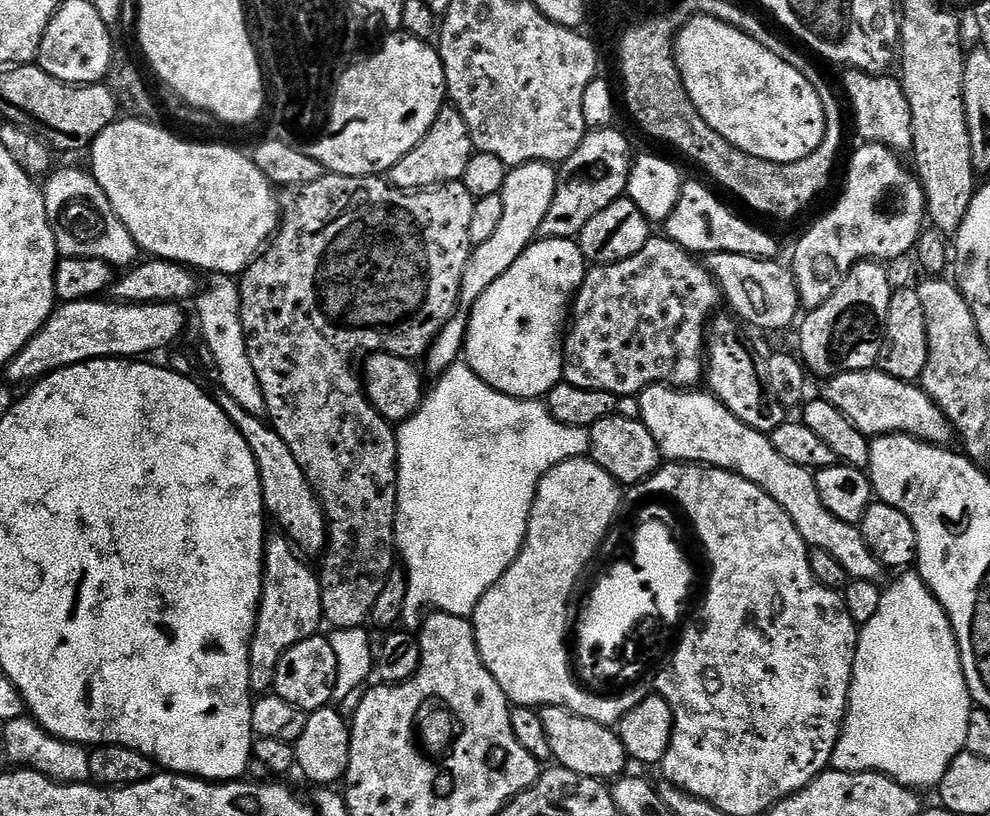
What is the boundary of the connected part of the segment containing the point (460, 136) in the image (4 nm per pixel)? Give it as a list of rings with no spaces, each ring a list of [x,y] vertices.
[[[445,106],[440,109],[438,118],[434,118],[434,126],[393,166],[388,169],[386,179],[394,188],[401,190],[431,190],[453,182],[463,181],[466,166],[474,155],[470,130],[466,130],[466,118],[457,108]]]

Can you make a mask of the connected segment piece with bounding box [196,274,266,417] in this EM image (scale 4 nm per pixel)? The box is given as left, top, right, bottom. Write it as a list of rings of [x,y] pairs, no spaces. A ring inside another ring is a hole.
[[[215,275],[211,280],[210,289],[206,296],[199,295],[198,322],[200,336],[212,351],[213,367],[218,370],[219,387],[224,388],[228,394],[251,416],[263,417],[266,414],[265,398],[261,386],[254,374],[253,363],[250,362],[248,347],[245,342],[245,332],[242,330],[240,318],[240,287],[239,283],[229,276]]]

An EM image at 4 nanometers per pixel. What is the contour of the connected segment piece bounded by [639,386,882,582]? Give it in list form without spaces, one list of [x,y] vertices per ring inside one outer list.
[[[653,386],[640,393],[640,419],[650,434],[654,434],[654,442],[658,442],[661,453],[672,462],[724,468],[754,482],[754,486],[770,494],[770,498],[786,510],[790,522],[794,522],[809,549],[826,550],[852,580],[879,581],[882,575],[880,563],[874,554],[870,554],[859,527],[842,522],[842,518],[834,518],[834,514],[822,506],[815,475],[807,468],[794,466],[794,462],[786,462],[786,458],[774,450],[765,433],[746,426],[715,396],[700,391]]]

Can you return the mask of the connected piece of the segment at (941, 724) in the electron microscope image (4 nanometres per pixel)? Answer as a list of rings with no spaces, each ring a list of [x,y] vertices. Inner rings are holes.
[[[904,570],[897,576],[900,577],[889,588],[883,589],[878,614],[874,614],[874,618],[870,618],[870,622],[866,622],[859,629],[856,657],[852,663],[852,688],[848,692],[848,714],[844,717],[844,727],[840,733],[840,741],[836,743],[836,749],[832,755],[831,767],[837,772],[882,772],[907,788],[925,790],[924,788],[930,787],[931,784],[932,787],[939,785],[950,762],[954,762],[954,758],[965,751],[966,726],[970,722],[974,701],[966,686],[966,678],[960,661],[960,648],[956,645],[956,635],[944,607],[937,602],[936,596],[925,584],[919,571]]]

